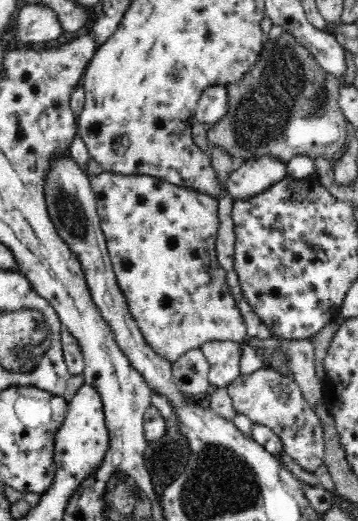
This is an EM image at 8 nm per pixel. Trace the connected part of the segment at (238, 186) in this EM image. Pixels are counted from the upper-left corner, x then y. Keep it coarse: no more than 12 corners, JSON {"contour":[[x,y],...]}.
{"contour":[[263,155],[233,171],[227,189],[247,201],[287,175]]}

